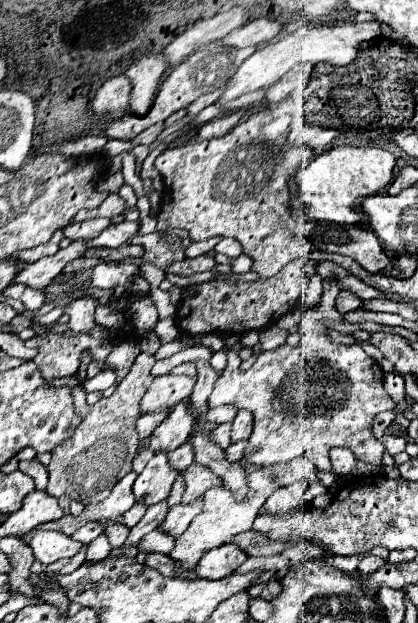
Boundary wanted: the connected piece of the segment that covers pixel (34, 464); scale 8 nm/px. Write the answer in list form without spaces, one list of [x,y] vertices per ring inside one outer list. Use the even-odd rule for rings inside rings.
[[[33,458],[29,462],[25,462],[25,460],[19,462],[19,470],[29,474],[35,480],[37,490],[45,490],[45,486],[47,486],[47,468],[37,458]]]

